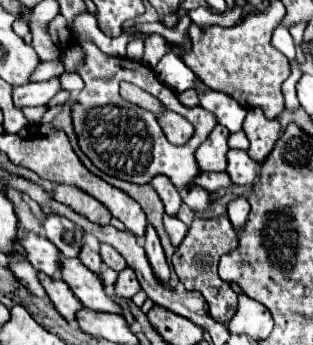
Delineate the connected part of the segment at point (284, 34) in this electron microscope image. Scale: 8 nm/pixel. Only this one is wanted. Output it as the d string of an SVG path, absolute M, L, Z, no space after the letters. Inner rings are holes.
M280 24L276 30L274 30L274 36L272 36L272 44L288 56L288 60L294 60L296 58L296 52L294 52L294 40L290 36L290 32Z

